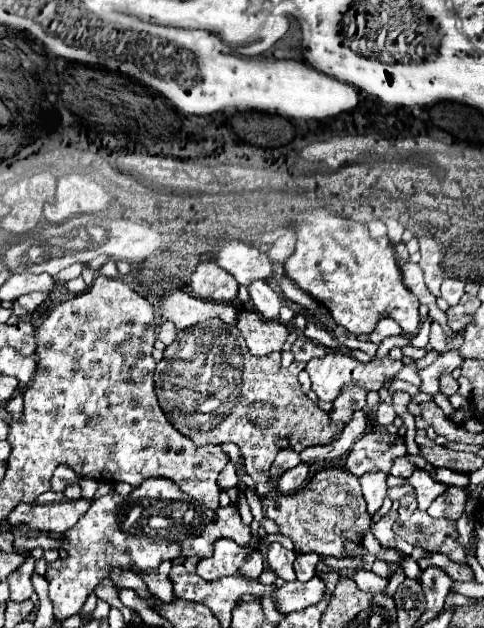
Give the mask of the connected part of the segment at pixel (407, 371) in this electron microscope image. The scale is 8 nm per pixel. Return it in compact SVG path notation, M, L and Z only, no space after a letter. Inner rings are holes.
M403 366L395 374L395 378L391 378L391 380L405 380L405 382L411 382L411 384L419 386L419 376L417 376L417 368L415 366Z

